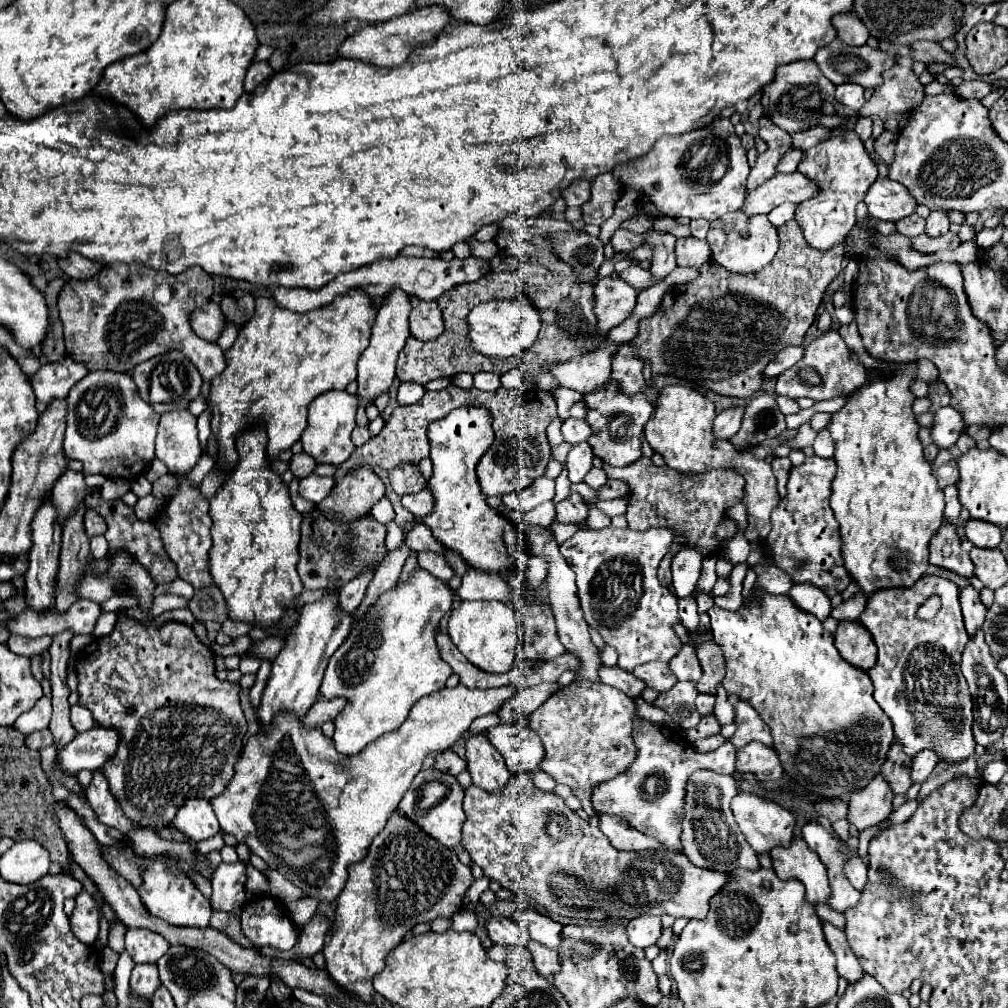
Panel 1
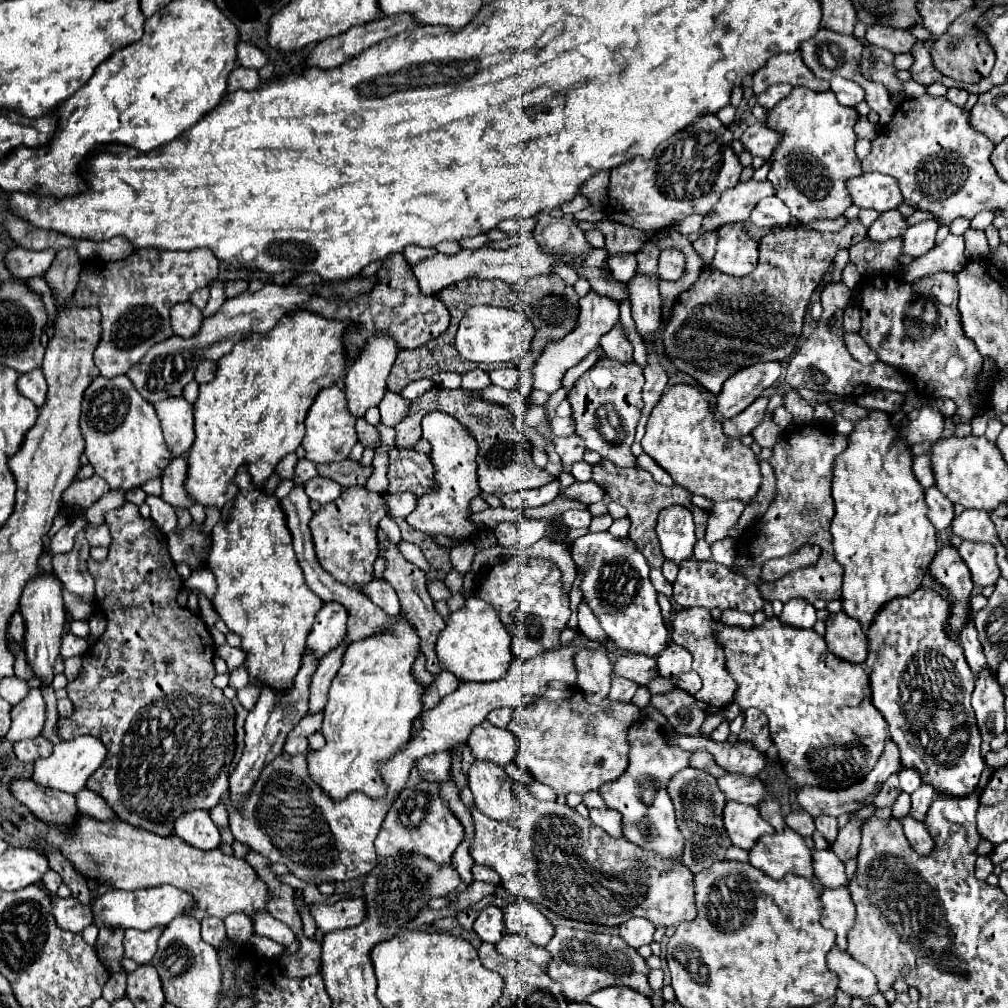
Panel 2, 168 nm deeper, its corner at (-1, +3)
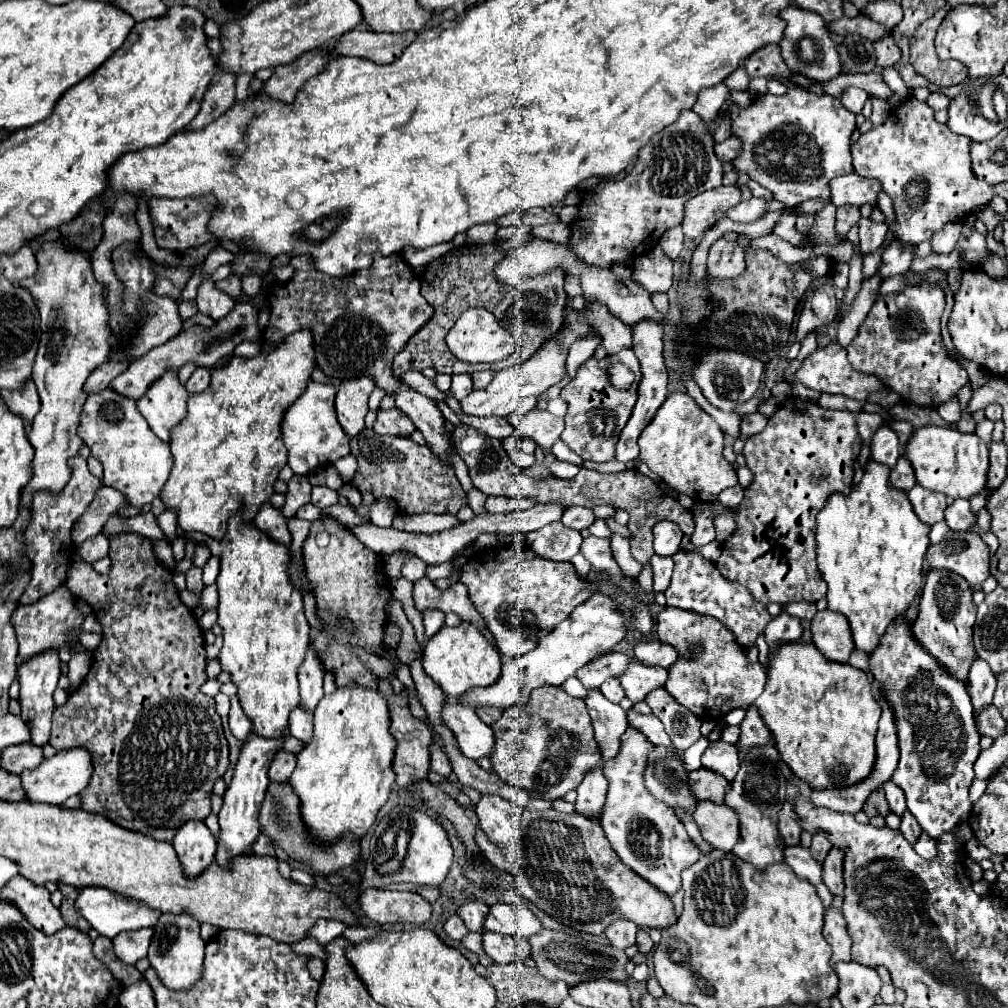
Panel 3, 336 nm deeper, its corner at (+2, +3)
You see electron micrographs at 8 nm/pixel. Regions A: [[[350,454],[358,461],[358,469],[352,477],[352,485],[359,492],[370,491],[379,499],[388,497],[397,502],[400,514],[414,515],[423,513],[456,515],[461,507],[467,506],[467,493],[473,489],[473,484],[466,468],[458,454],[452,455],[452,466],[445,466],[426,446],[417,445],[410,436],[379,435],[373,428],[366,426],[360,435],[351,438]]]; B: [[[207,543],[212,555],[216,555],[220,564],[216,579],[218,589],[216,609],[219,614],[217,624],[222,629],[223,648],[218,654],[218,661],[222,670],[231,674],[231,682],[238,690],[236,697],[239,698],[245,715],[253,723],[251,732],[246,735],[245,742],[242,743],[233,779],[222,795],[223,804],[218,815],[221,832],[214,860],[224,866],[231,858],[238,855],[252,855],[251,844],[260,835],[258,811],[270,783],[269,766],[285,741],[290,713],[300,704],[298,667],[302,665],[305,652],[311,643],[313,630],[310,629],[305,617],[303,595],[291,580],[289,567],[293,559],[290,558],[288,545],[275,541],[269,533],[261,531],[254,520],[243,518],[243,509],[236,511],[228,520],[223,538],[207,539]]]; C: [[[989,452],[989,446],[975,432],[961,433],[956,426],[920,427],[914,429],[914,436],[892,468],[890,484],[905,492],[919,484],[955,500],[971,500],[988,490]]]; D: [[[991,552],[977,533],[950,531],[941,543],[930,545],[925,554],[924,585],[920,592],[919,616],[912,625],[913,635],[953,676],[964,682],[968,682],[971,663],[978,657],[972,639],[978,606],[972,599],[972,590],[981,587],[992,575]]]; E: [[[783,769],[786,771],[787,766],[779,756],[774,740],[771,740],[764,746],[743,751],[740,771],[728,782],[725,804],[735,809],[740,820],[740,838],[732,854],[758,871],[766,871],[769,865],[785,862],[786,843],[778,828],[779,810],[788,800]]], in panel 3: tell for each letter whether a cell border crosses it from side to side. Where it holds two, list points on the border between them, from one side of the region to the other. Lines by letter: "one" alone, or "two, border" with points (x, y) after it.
A: two, border (452, 466), (451, 468), (455, 473), (456, 479), (466, 494)
B: two, border (251, 730), (266, 737), (285, 735)
C: two, border (903, 453), (912, 466), (917, 483)
D: two, border (925, 569), (944, 568), (951, 570), (962, 577), (973, 588)
E: one

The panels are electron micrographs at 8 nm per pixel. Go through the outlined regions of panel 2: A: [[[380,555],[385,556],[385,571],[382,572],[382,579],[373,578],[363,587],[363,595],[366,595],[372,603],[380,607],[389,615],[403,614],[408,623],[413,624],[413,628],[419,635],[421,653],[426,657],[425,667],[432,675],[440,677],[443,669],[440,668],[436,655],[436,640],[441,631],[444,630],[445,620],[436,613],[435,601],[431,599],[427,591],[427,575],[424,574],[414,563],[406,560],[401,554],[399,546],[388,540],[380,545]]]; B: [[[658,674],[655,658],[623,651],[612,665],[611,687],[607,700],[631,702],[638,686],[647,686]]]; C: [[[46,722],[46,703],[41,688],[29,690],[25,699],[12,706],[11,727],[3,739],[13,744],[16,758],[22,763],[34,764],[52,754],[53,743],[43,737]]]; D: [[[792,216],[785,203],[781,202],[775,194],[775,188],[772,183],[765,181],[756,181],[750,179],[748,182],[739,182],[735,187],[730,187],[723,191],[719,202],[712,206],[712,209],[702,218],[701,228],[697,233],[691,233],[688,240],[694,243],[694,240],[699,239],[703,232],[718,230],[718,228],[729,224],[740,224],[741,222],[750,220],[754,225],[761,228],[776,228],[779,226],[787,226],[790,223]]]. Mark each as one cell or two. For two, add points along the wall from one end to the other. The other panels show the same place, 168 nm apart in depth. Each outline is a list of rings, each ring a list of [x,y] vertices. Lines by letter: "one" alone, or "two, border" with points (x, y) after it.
A: two, border (382, 579), (397, 594), (402, 612)
B: two, border (612, 676), (614, 674), (624, 676), (639, 685)
C: two, border (40, 734), (32, 738), (23, 738), (13, 744)
D: two, border (774, 194), (762, 198), (750, 212), (749, 219)

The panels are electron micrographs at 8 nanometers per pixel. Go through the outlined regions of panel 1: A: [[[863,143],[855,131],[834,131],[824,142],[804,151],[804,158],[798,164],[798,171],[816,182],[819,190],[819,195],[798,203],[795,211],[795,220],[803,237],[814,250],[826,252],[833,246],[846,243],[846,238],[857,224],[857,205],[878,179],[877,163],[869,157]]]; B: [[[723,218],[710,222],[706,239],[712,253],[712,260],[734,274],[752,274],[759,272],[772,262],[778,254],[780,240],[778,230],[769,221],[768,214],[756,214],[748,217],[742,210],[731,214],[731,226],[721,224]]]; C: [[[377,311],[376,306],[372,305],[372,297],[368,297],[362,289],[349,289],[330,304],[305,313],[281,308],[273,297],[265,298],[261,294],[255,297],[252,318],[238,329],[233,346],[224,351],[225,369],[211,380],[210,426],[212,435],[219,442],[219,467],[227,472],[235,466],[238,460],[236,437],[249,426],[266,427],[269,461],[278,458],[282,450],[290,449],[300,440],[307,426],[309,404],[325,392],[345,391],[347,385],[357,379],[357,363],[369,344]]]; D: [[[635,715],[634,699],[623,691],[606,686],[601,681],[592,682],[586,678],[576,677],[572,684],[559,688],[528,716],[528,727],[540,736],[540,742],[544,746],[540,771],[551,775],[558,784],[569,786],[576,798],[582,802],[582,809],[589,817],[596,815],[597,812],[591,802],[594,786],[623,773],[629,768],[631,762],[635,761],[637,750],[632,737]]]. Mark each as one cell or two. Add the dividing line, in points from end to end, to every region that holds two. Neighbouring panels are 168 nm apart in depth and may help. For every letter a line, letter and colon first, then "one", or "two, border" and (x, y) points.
A: one
B: one
C: one
D: one

